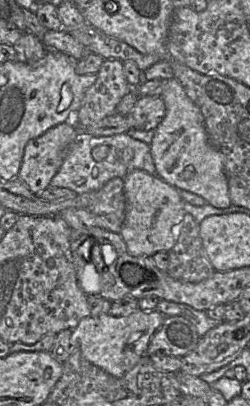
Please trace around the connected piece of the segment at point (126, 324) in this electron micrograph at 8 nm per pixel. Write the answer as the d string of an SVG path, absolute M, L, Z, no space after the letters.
M137 310L127 316L99 314L83 318L73 329L71 340L85 359L115 377L123 377L146 355L153 334L162 325L164 316L158 310Z

